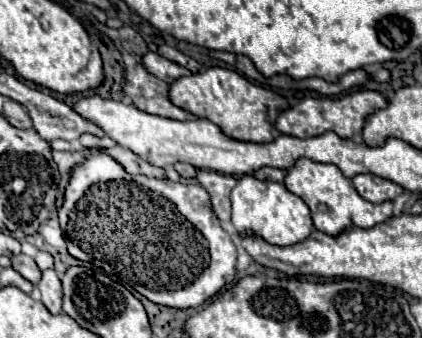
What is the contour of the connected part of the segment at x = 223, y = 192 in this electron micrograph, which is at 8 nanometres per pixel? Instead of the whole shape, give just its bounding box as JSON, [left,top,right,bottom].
[197,170,237,222]

